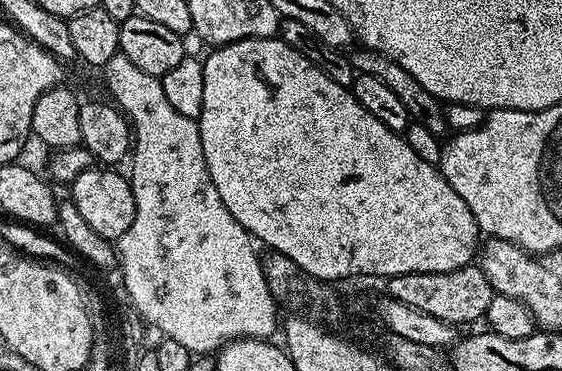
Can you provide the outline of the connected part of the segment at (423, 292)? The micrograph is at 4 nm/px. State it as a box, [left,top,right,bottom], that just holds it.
[386,265,493,328]

